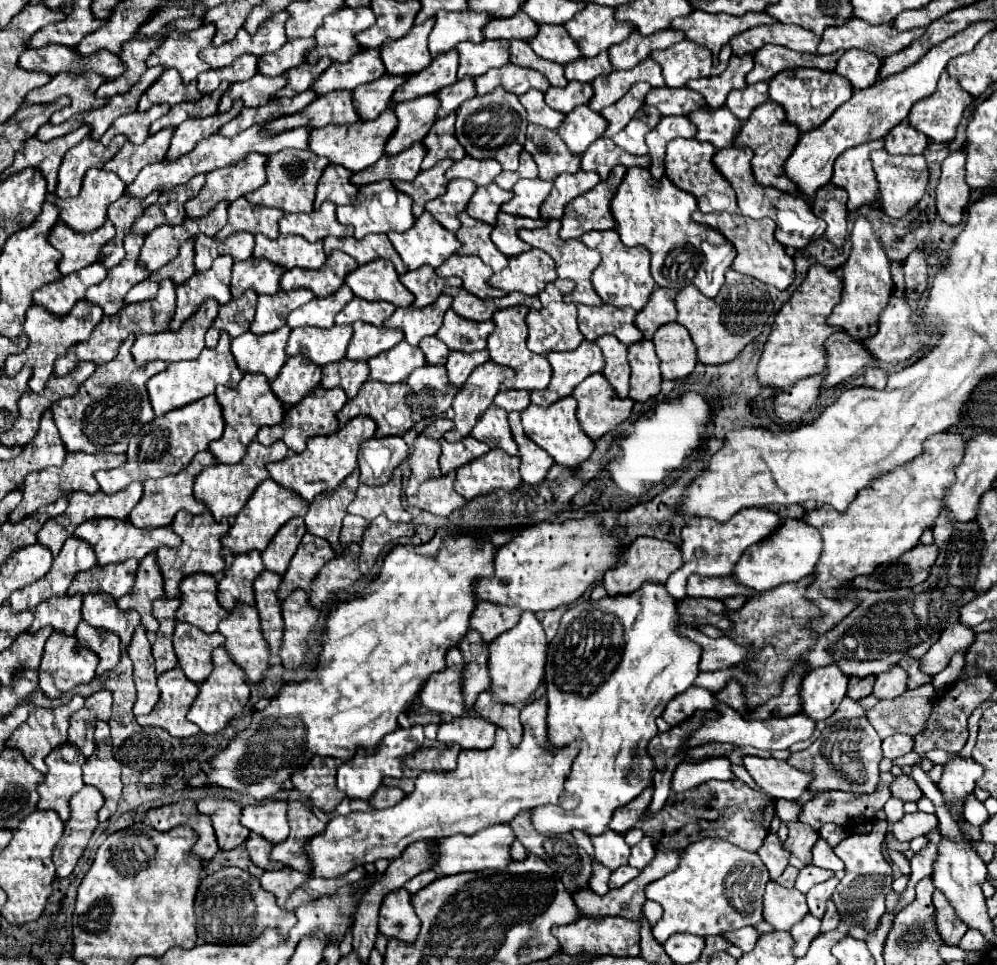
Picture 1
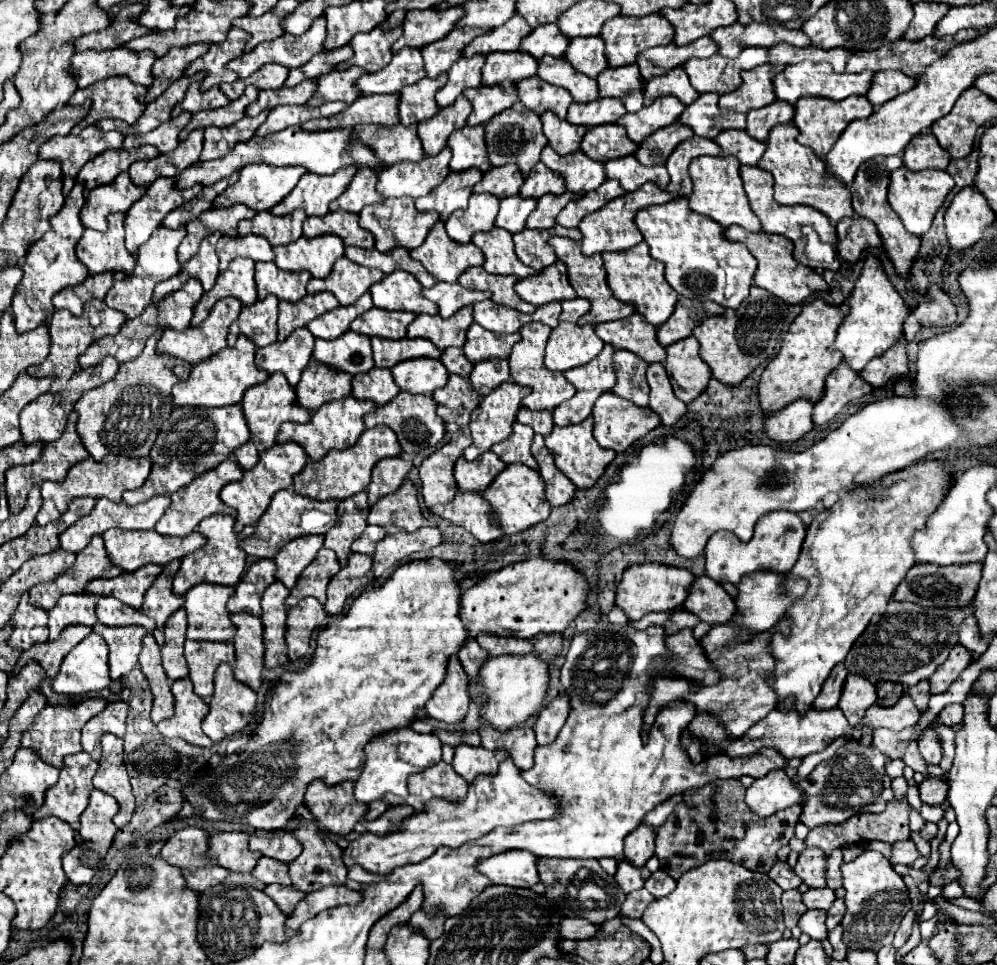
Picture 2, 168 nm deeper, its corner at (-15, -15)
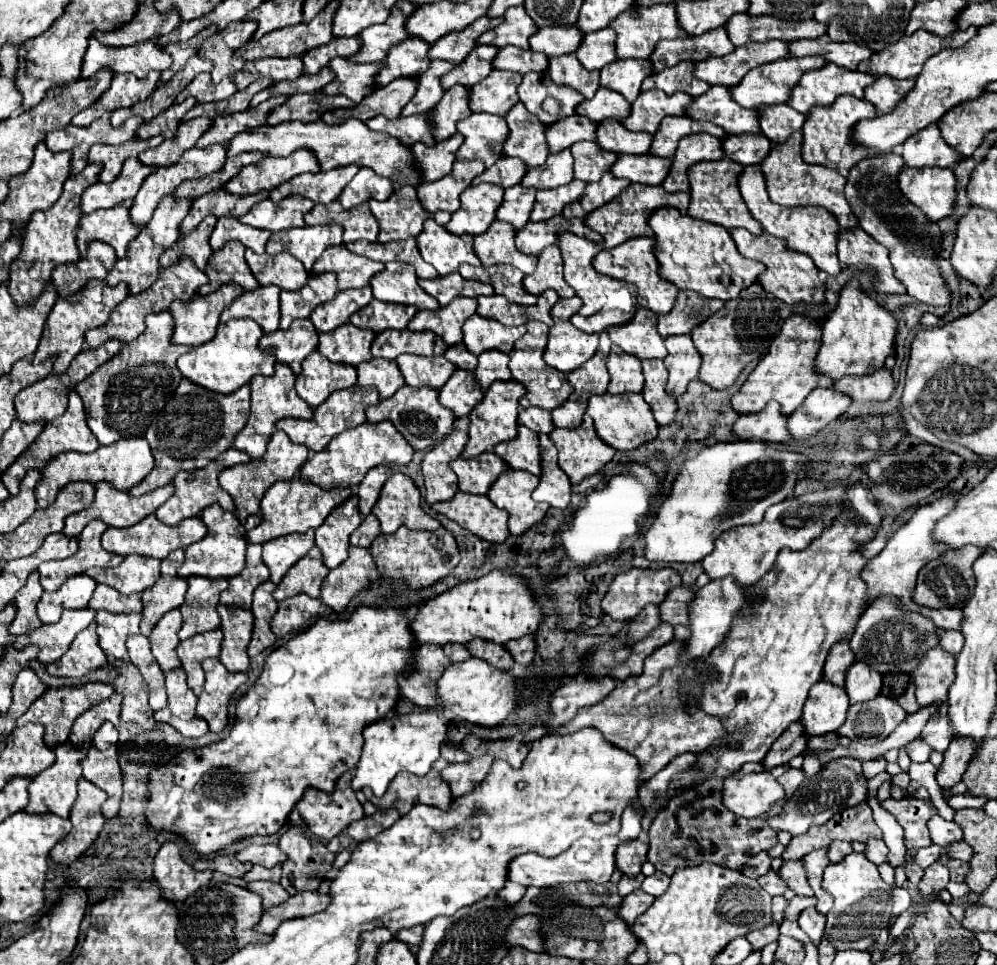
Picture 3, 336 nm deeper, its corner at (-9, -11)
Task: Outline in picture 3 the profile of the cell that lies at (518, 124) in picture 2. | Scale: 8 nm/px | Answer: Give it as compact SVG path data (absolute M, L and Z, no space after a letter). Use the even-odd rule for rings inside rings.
M518 102L506 116L510 136L506 140L504 154L516 156L526 162L528 168L542 166L548 158L548 142L546 142L546 124L542 124L536 116L526 112L526 106Z

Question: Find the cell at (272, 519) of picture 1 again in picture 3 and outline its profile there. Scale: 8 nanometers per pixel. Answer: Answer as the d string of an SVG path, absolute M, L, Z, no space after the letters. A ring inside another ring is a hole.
M294 476L292 480L276 482L266 490L266 494L262 498L262 504L260 504L262 506L262 522L248 532L248 542L264 544L278 536L286 536L292 532L304 534L310 528L318 528L326 520L326 516L350 496L352 496L350 488L322 490L316 484L302 480L300 476Z

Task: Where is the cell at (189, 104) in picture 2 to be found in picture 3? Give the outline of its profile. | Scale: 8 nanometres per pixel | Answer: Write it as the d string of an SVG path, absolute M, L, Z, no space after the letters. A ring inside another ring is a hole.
M198 74L190 84L188 92L198 100L198 102L212 102L214 92L212 92L212 78L210 74Z

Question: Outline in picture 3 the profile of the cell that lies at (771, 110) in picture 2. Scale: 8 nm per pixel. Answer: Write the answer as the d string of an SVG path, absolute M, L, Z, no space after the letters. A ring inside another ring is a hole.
M776 104L770 108L760 108L762 112L762 132L774 142L782 144L788 140L790 134L802 128L806 122L806 116L800 112L794 112L788 104Z

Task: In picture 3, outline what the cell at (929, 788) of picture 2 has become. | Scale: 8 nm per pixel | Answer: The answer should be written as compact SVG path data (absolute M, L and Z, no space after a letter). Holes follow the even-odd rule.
M964 736L950 742L950 748L944 752L944 762L936 774L940 786L954 786L962 780L966 764L972 760L976 752L976 744L972 738Z

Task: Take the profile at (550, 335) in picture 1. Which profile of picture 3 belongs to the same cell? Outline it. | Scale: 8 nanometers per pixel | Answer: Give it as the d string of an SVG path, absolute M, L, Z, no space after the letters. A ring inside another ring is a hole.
M574 296L568 300L560 298L550 310L554 326L550 328L544 360L548 366L560 372L572 372L580 368L598 350L598 336L586 336L570 324L570 316L578 312L580 306L582 300Z

